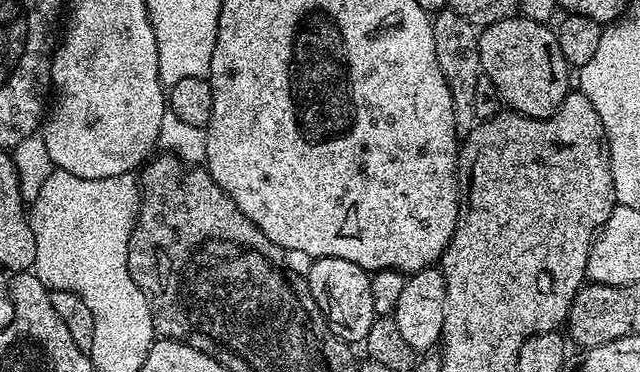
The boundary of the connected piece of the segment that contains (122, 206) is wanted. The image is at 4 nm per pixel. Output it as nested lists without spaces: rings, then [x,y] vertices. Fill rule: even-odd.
[[[59,169],[47,177],[31,204],[29,225],[35,236],[33,270],[50,291],[75,292],[79,300],[84,300],[87,308],[91,308],[91,316],[95,316],[95,330],[149,330],[153,321],[149,298],[131,276],[127,264],[129,241],[140,206],[141,192],[136,177],[87,179]]]

